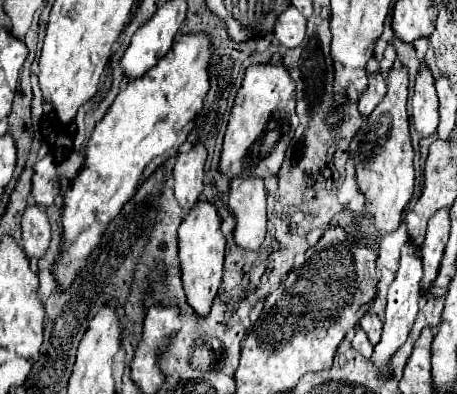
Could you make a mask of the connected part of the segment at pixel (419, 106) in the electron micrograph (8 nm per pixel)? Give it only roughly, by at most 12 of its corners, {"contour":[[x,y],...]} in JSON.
{"contour":[[421,67],[413,93],[413,127],[431,137],[439,99],[429,67]]}

